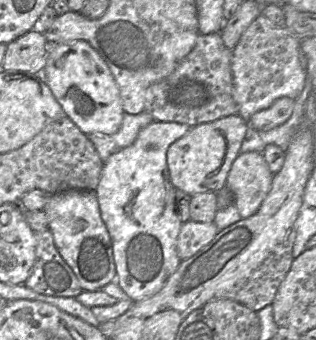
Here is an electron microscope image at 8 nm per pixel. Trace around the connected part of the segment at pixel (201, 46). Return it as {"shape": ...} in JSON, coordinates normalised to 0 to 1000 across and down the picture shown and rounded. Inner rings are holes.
{"shape":[[[696,94],[630,100],[614,141],[525,229],[462,268],[459,326],[503,359],[560,359],[601,374],[703,344],[750,338],[731,206],[734,147],[709,132]]]}

